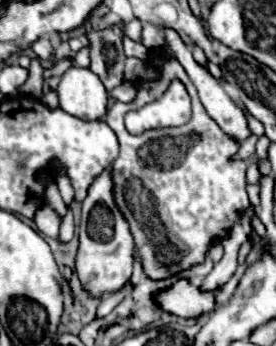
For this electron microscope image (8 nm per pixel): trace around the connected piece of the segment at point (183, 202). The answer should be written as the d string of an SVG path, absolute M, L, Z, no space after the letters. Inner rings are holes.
M151 56L149 64L161 70L161 78L141 82L135 102L115 102L115 106L109 108L105 122L119 140L119 156L111 164L113 198L129 222L129 230L135 240L135 256L151 280L165 280L177 276L179 270L203 264L213 240L227 238L229 230L237 224L241 210L249 206L245 192L247 164L231 160L231 156L239 150L239 144L207 116L183 66L177 60L163 56ZM173 78L181 80L191 96L193 118L179 128L147 130L141 136L131 136L125 130L123 116L129 110L137 110L161 98Z

